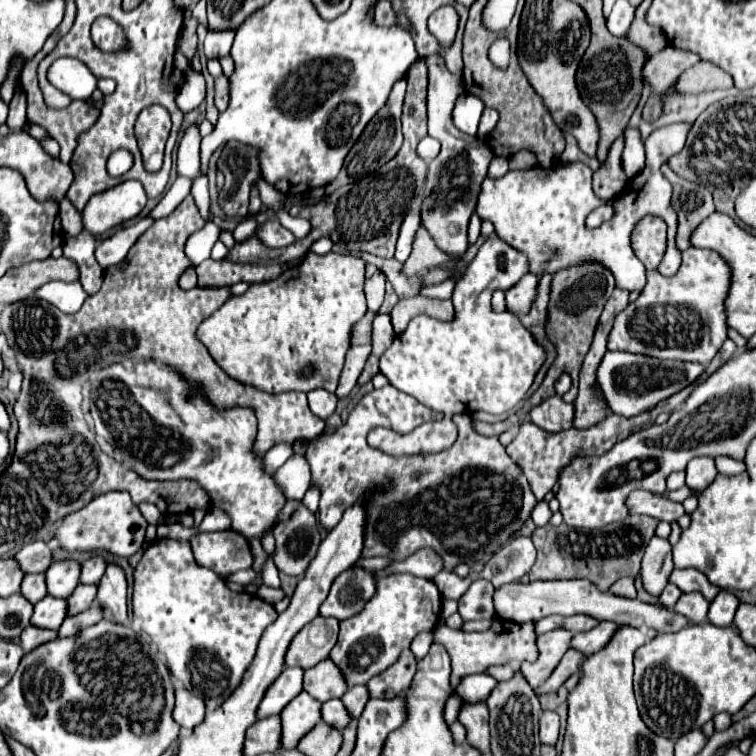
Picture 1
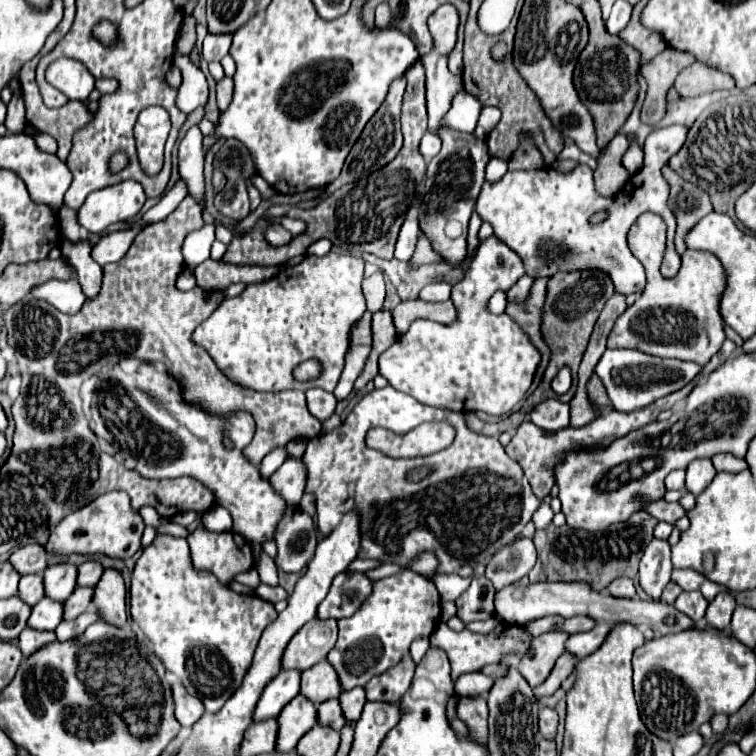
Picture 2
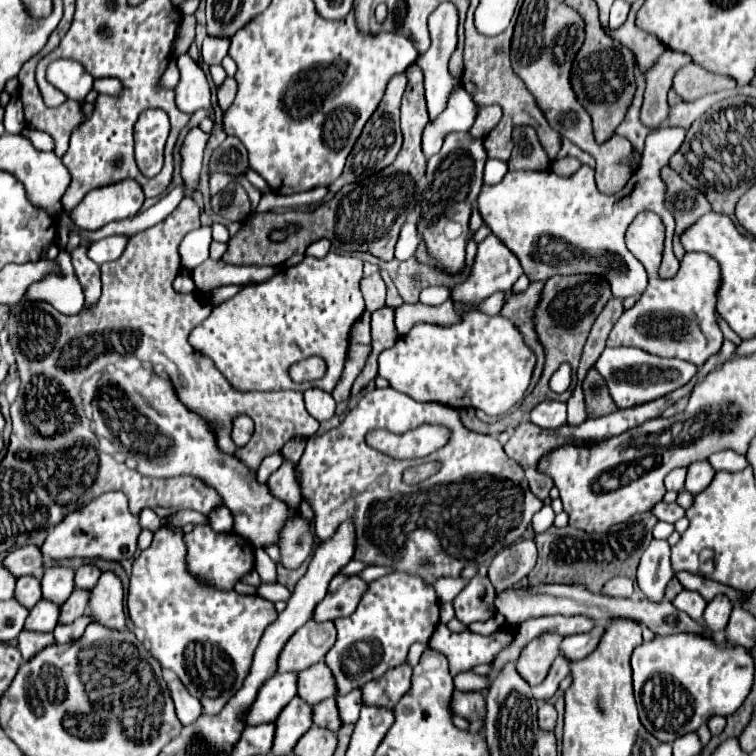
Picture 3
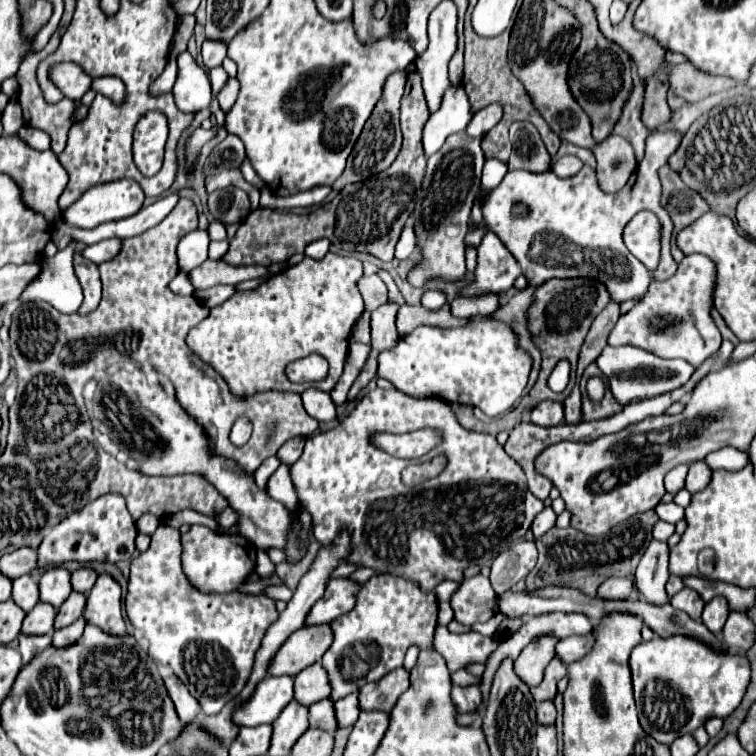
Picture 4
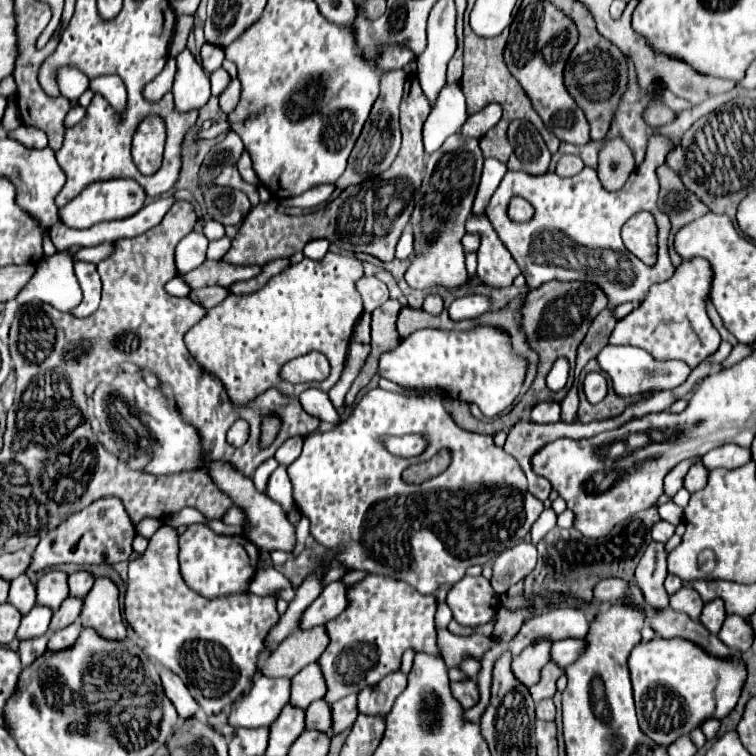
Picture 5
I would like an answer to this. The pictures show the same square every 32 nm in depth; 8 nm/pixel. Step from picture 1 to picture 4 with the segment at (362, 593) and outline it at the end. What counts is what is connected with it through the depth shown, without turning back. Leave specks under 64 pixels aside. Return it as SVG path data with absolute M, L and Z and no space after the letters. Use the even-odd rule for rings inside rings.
M348 578L330 580L324 596L306 614L304 626L328 624L336 616L342 616L344 612L348 612L348 608L352 608L352 596L356 594L356 588L358 588L358 584L350 582Z

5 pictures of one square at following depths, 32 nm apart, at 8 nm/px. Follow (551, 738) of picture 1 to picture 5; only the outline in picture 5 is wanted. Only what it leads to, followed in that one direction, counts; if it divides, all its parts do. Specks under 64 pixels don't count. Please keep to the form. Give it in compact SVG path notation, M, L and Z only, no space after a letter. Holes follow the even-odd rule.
M544 698L536 704L536 716L540 720L554 720L554 714L556 714L556 710L554 710L552 698Z

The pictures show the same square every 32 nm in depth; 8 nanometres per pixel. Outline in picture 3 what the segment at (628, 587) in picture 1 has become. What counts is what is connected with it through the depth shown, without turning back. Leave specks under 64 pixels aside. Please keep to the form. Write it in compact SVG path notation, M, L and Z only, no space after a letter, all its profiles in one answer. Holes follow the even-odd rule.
M612 578L602 586L602 594L612 598L630 598L634 596L634 582L630 578Z

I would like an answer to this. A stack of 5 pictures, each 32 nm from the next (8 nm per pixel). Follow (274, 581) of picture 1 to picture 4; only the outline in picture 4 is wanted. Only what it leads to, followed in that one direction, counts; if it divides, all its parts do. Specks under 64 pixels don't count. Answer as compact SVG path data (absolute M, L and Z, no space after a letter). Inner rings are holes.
M258 552L258 566L256 566L256 572L258 572L260 576L268 576L270 572L274 572L274 564L272 564L270 558L268 558L266 554L262 554L262 552Z

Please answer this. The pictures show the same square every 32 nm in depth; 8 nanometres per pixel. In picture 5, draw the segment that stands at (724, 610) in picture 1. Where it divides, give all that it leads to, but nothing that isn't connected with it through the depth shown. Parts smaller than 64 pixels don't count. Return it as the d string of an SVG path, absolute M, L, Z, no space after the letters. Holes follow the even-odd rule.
M720 598L712 600L710 604L704 606L702 614L700 614L700 622L706 626L706 630L710 630L712 634L718 634L722 622L726 618L726 612L724 612L724 604Z

